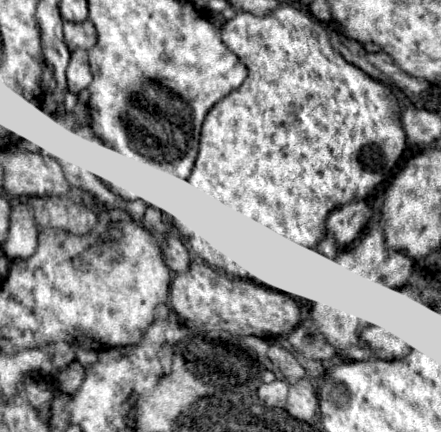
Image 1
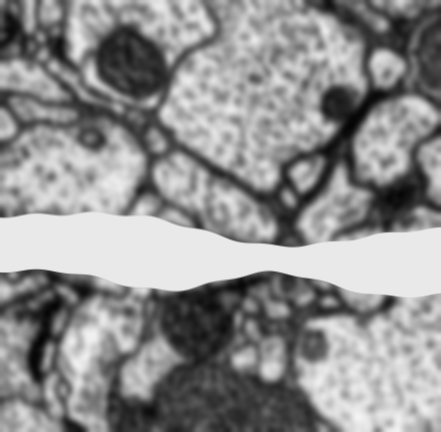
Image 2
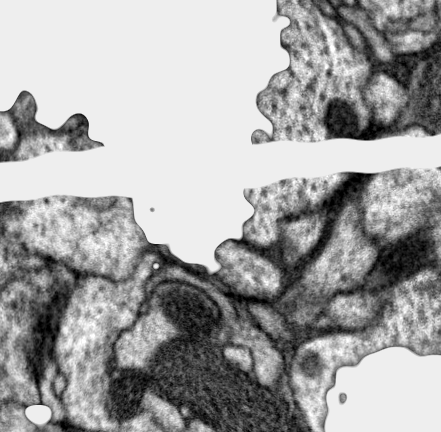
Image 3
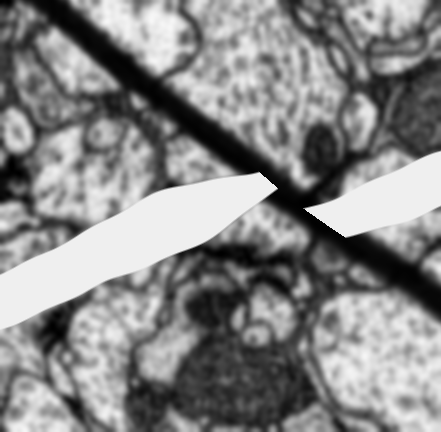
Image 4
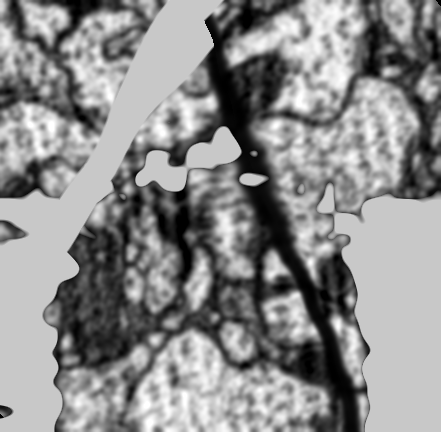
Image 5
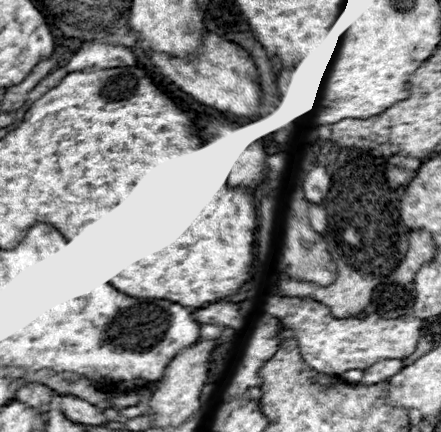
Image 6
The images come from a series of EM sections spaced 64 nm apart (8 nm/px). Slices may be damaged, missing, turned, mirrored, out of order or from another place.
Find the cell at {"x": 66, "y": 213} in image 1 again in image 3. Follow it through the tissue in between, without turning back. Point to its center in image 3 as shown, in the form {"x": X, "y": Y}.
{"x": 29, "y": 110}

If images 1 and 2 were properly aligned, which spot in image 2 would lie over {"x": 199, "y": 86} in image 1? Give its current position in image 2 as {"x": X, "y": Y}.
{"x": 172, "y": 34}

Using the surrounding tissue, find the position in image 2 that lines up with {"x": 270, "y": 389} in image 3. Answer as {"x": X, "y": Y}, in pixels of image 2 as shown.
{"x": 276, "y": 383}

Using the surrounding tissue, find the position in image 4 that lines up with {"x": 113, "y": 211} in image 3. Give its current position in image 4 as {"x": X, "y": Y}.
{"x": 121, "y": 144}

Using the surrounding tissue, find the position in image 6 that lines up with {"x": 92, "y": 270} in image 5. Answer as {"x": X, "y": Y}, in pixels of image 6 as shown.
{"x": 364, "y": 230}

